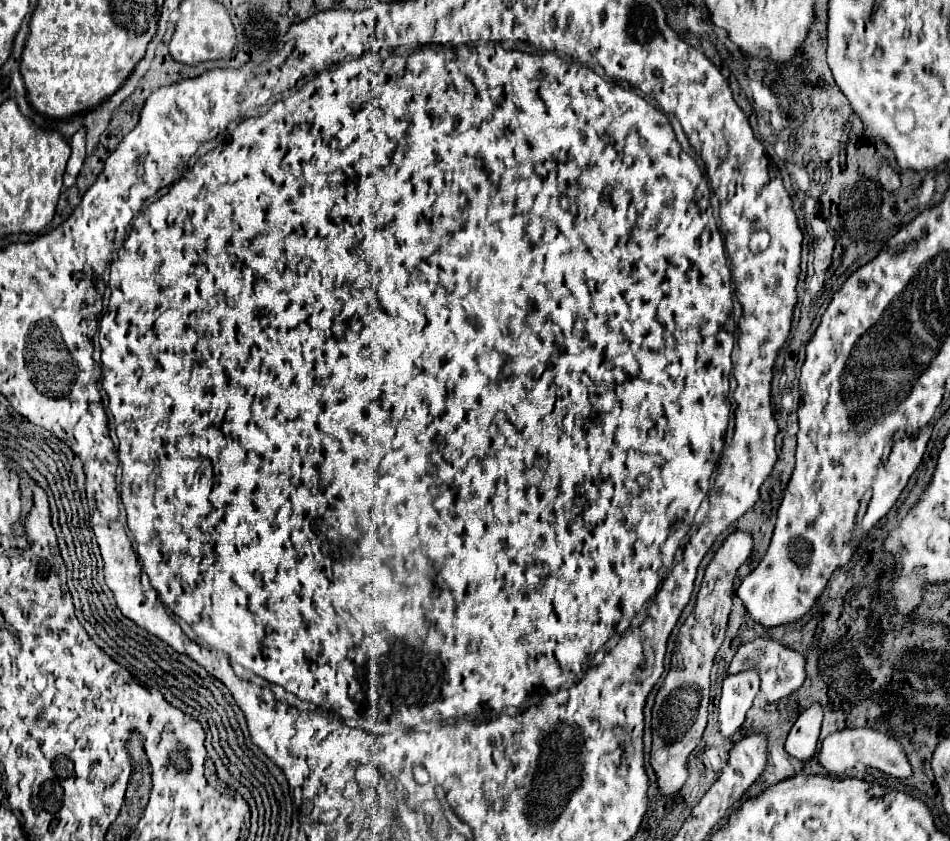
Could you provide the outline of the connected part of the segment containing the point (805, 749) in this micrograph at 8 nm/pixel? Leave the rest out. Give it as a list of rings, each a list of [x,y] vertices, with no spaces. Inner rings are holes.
[[[820,706],[806,708],[806,712],[802,712],[802,716],[790,730],[786,752],[802,762],[810,762],[816,756],[820,726],[822,726],[822,708]]]

